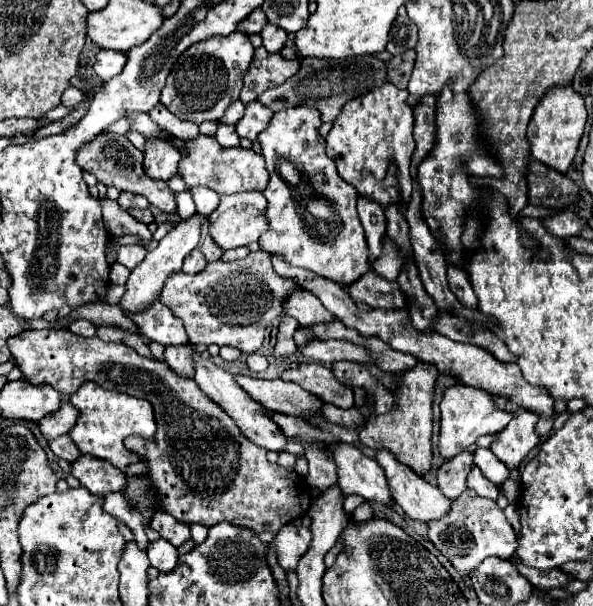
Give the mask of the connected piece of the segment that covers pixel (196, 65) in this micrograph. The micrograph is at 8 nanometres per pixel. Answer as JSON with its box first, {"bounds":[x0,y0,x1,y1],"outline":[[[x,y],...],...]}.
{"bounds":[161,31,255,125],"outline":[[[241,31],[191,45],[189,51],[185,51],[173,65],[173,71],[167,77],[167,85],[161,91],[161,103],[183,121],[197,125],[205,121],[219,121],[225,115],[229,103],[239,99],[243,77],[253,59],[253,51],[255,49],[249,37]]]}

